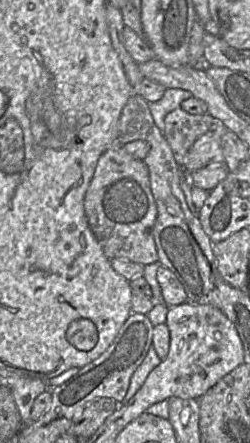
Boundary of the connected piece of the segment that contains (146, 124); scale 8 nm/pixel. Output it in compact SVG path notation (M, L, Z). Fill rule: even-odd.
M133 94L122 109L117 138L120 144L135 140L147 141L154 150L161 144L161 131L154 122L149 103L138 94Z

